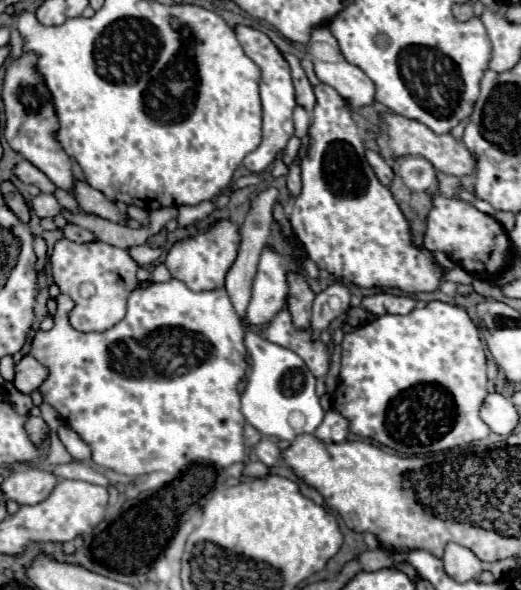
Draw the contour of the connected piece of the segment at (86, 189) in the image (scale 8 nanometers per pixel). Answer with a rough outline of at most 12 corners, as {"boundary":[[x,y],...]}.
{"boundary":[[76,180],[72,194],[84,212],[126,222],[102,192]]}

